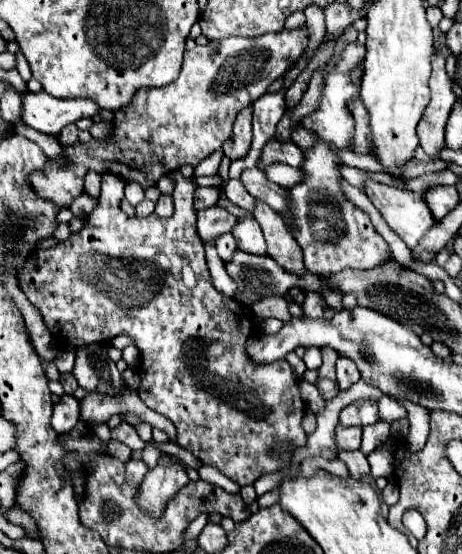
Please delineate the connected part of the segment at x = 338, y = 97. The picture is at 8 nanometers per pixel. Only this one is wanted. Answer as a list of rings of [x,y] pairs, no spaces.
[[[357,42],[349,44],[345,48],[345,52],[341,54],[341,60],[339,64],[327,74],[325,78],[325,90],[323,90],[323,100],[321,100],[321,106],[317,112],[305,116],[301,120],[301,124],[309,130],[313,130],[319,138],[327,140],[327,142],[333,142],[335,146],[339,148],[347,148],[349,146],[349,140],[353,138],[353,116],[349,116],[349,110],[347,110],[347,100],[357,96],[359,92],[359,86],[353,86],[353,82],[349,80],[349,68],[353,68],[353,64],[359,64],[365,56],[365,48],[359,46]]]

